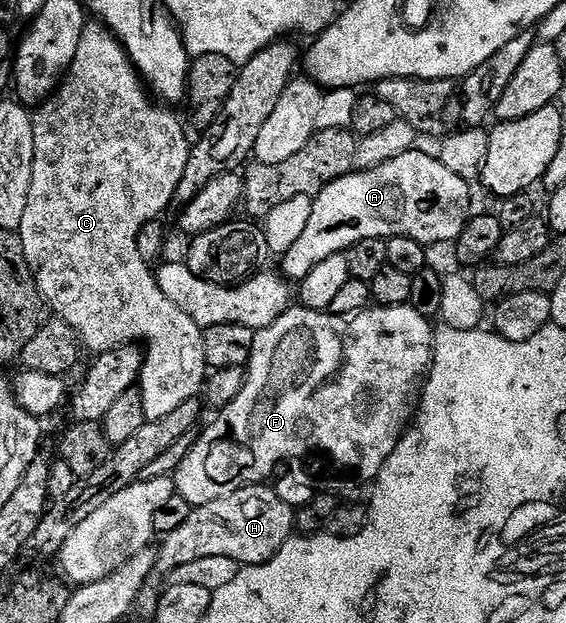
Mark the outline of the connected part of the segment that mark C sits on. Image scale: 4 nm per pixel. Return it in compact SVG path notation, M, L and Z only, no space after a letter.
M87 23L76 57L61 84L33 114L32 183L28 187L24 219L16 230L49 312L51 309L57 320L68 323L78 334L79 342L91 349L91 354L147 341L140 376L147 421L164 419L180 403L198 397L208 376L203 326L184 315L160 291L151 262L145 261L136 248L140 227L163 216L161 213L169 207L170 200L177 198L184 167L188 167L192 141L186 138L187 126L183 122L182 126L170 109L173 108L159 103L148 92L142 74L131 63L122 42L105 25Z

